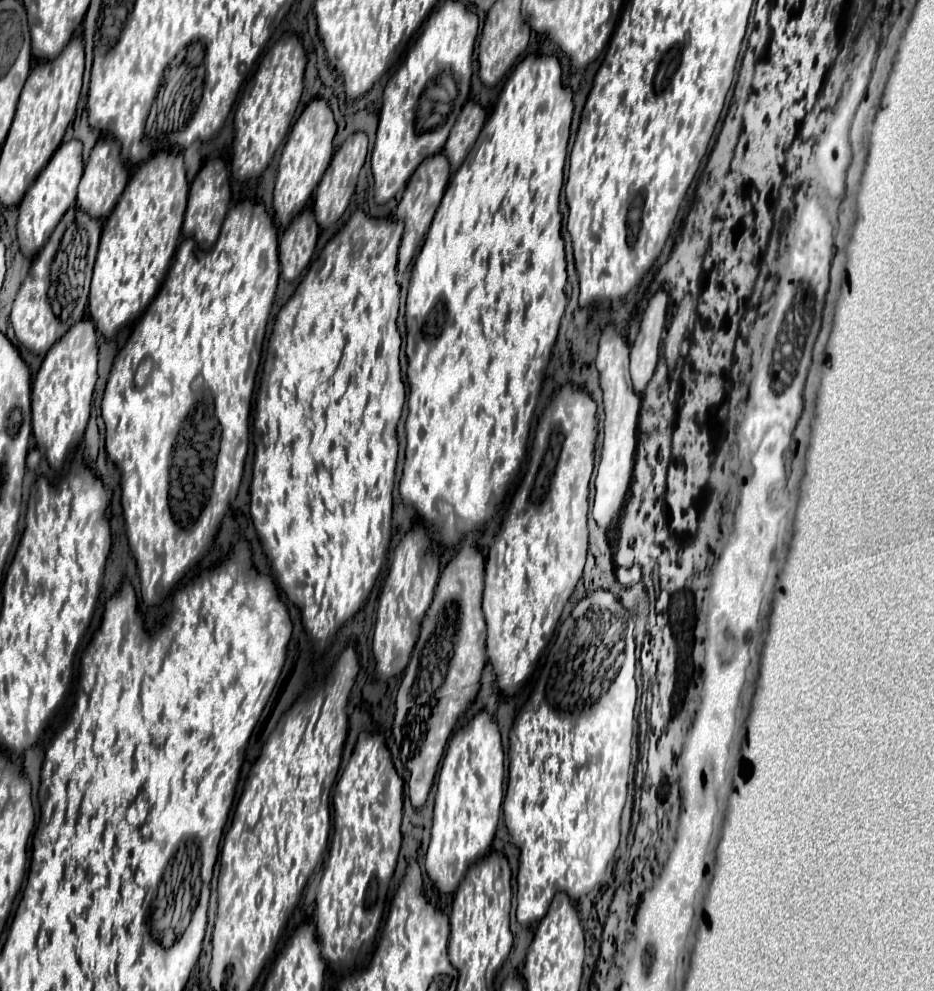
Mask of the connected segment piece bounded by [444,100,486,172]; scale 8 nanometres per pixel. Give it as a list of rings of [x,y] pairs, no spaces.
[[[472,100],[466,102],[466,106],[462,108],[462,112],[450,132],[450,138],[444,146],[444,154],[446,154],[446,158],[450,158],[452,172],[456,172],[458,166],[464,162],[464,158],[470,152],[470,148],[474,146],[484,122],[486,122],[486,112],[482,110],[482,106]]]

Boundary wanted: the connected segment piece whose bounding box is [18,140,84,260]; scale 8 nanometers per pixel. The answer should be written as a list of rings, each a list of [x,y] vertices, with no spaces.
[[[70,140],[64,142],[54,156],[50,158],[48,166],[40,172],[36,182],[30,186],[26,196],[22,198],[18,206],[18,242],[20,250],[26,258],[34,258],[42,246],[48,242],[50,234],[66,214],[66,210],[74,204],[76,200],[76,188],[84,172],[84,162],[82,162],[82,142],[80,140]]]

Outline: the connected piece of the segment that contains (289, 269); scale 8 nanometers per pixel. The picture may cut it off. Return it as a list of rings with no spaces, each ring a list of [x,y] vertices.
[[[304,210],[292,220],[280,240],[280,268],[282,278],[292,282],[310,265],[319,236],[314,214]]]

